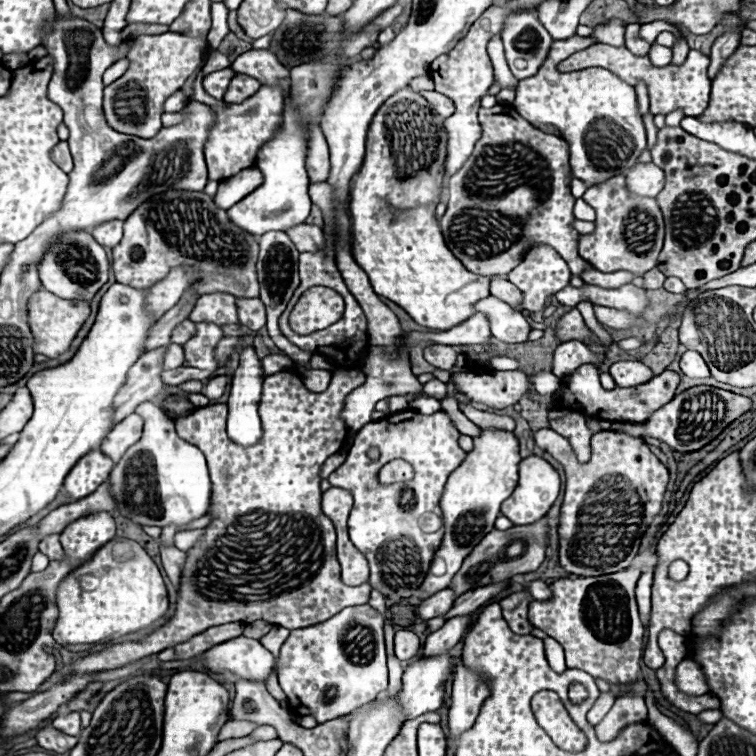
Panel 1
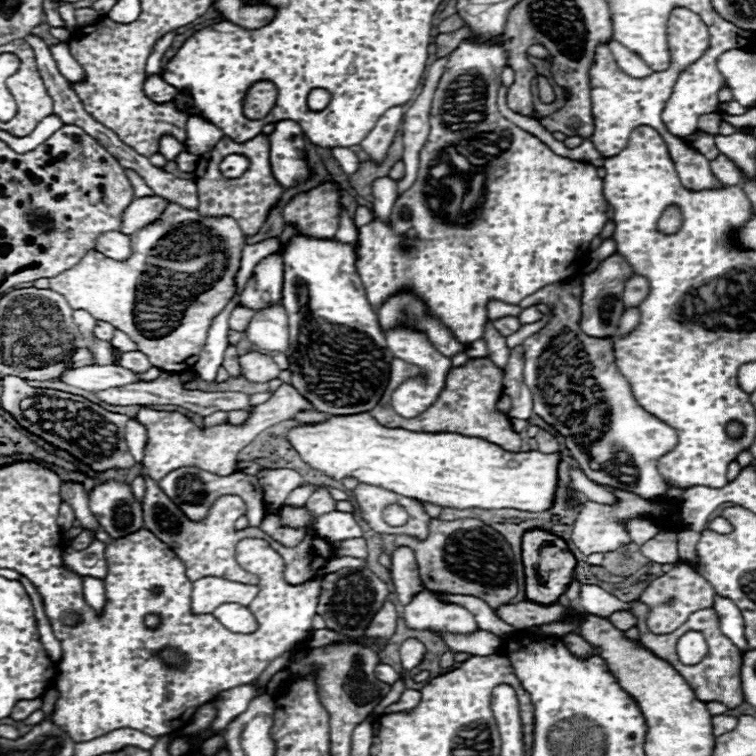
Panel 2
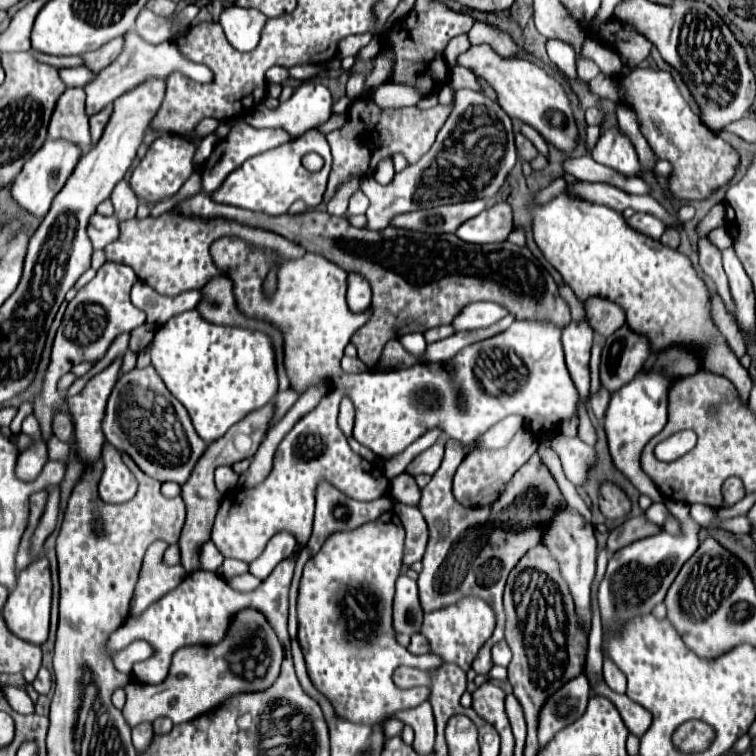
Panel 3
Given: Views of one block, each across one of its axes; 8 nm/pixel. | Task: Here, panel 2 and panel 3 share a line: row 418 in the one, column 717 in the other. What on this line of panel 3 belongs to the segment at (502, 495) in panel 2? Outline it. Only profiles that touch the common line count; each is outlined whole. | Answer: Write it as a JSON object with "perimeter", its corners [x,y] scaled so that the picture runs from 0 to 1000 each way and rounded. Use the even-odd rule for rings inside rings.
{"perimeter":[[[743,254],[722,272],[701,270],[701,299],[722,344],[770,399],[778,392],[794,392],[823,405],[833,437],[860,447],[862,468],[892,458],[892,452],[934,458],[934,487],[929,489],[963,500],[979,521],[981,534],[989,534],[995,516],[992,495],[979,484],[968,460],[950,439],[939,415],[937,378],[921,362],[910,339],[844,310],[828,296],[823,283],[765,265],[751,254]]]}

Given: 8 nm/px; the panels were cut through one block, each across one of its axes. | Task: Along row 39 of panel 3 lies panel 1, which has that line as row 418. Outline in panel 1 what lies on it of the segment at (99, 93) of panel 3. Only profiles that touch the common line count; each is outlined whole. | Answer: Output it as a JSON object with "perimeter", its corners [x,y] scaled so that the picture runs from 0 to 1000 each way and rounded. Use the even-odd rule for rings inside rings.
{"perimeter":[[[172,548],[169,553],[164,553],[159,561],[151,563],[151,569],[135,585],[135,590],[132,590],[135,601],[140,601],[146,608],[156,611],[167,601],[167,595],[185,582],[188,561],[190,558],[183,548]]]}

